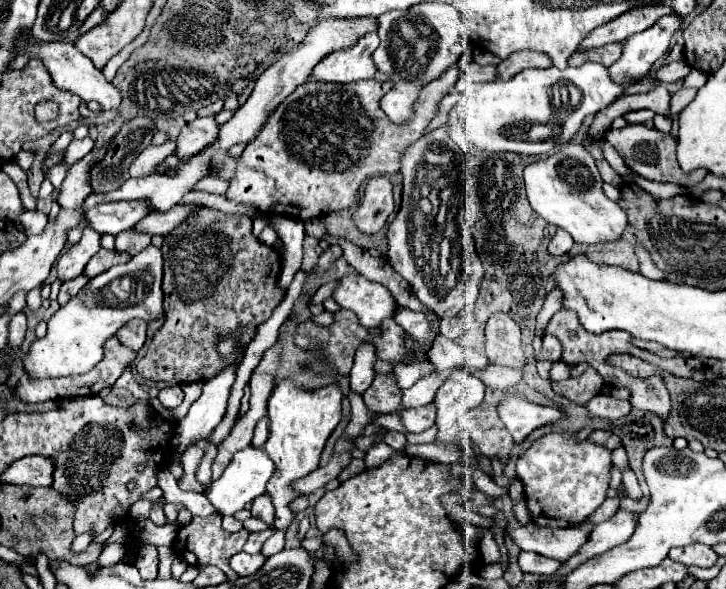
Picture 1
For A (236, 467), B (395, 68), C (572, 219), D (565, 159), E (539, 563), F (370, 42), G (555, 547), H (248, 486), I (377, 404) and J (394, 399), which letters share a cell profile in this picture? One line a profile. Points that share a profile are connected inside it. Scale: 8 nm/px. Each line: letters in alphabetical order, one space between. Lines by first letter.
A H
B
C D
E
F
G
I J

